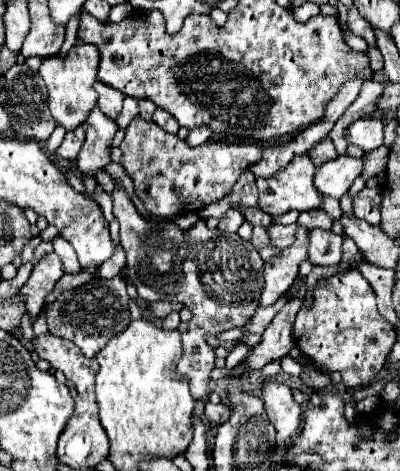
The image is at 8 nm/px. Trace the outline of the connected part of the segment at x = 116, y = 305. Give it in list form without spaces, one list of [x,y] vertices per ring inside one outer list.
[[[119,276],[111,280],[91,280],[79,288],[61,292],[53,304],[45,306],[45,314],[53,336],[71,340],[87,358],[95,358],[95,354],[109,342],[109,330],[113,338],[131,322],[127,284]]]

